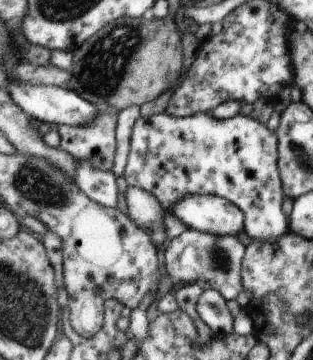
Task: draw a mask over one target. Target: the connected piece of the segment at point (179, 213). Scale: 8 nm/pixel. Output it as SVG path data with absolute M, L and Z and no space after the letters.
M215 195L183 196L168 212L187 229L215 236L239 237L245 231L245 216L239 207Z

